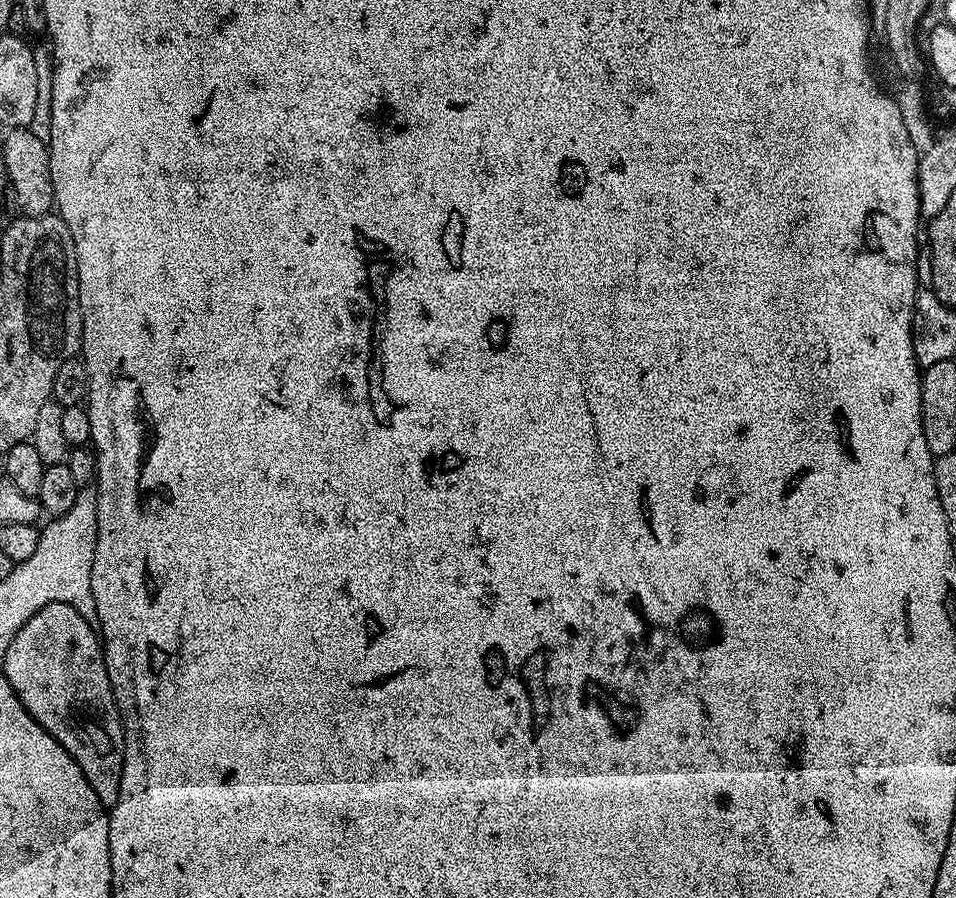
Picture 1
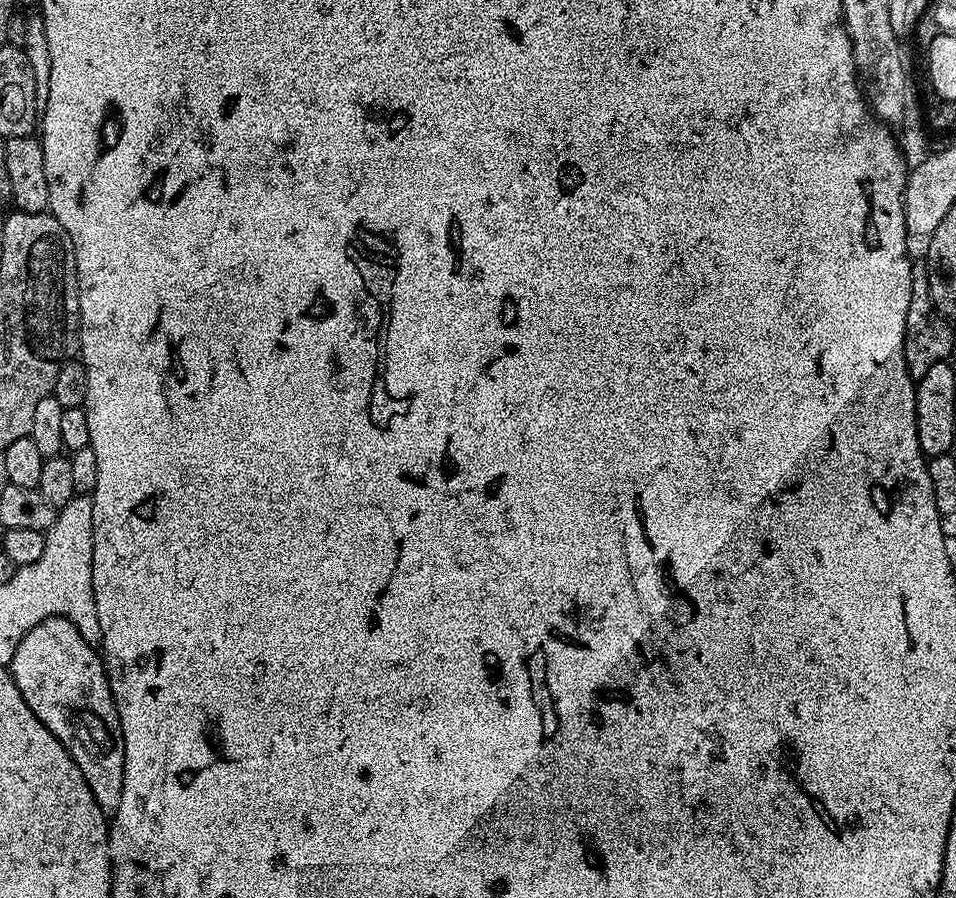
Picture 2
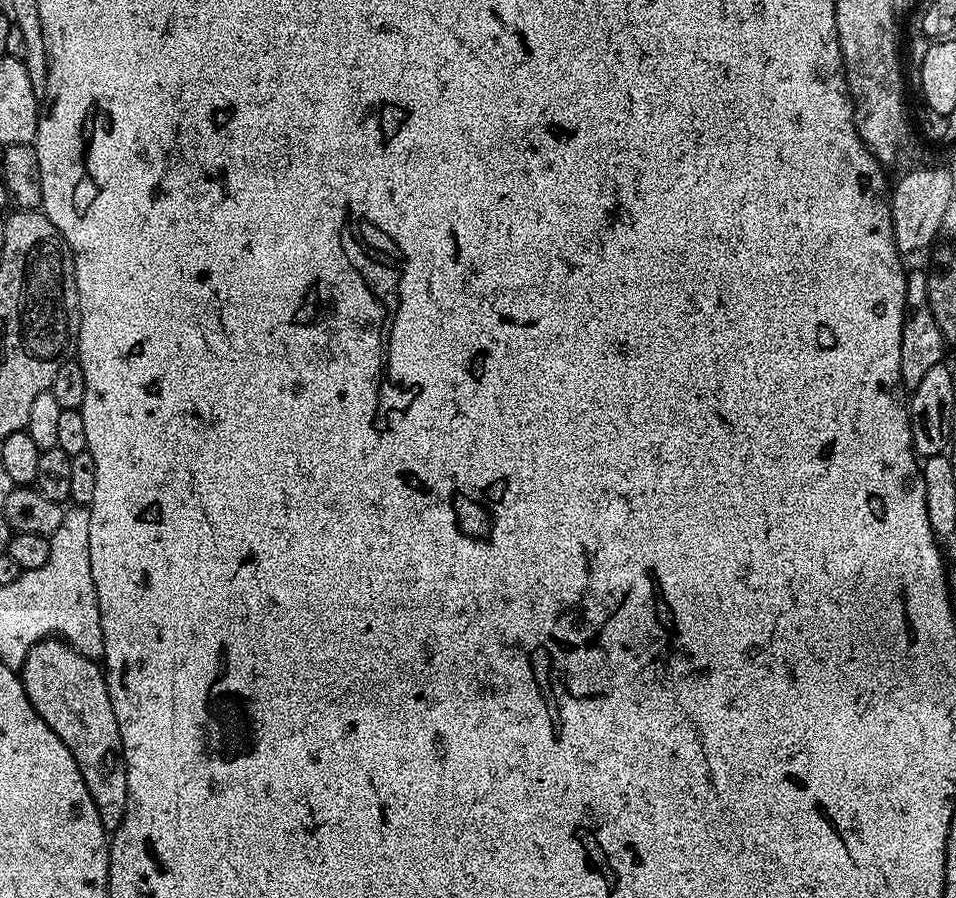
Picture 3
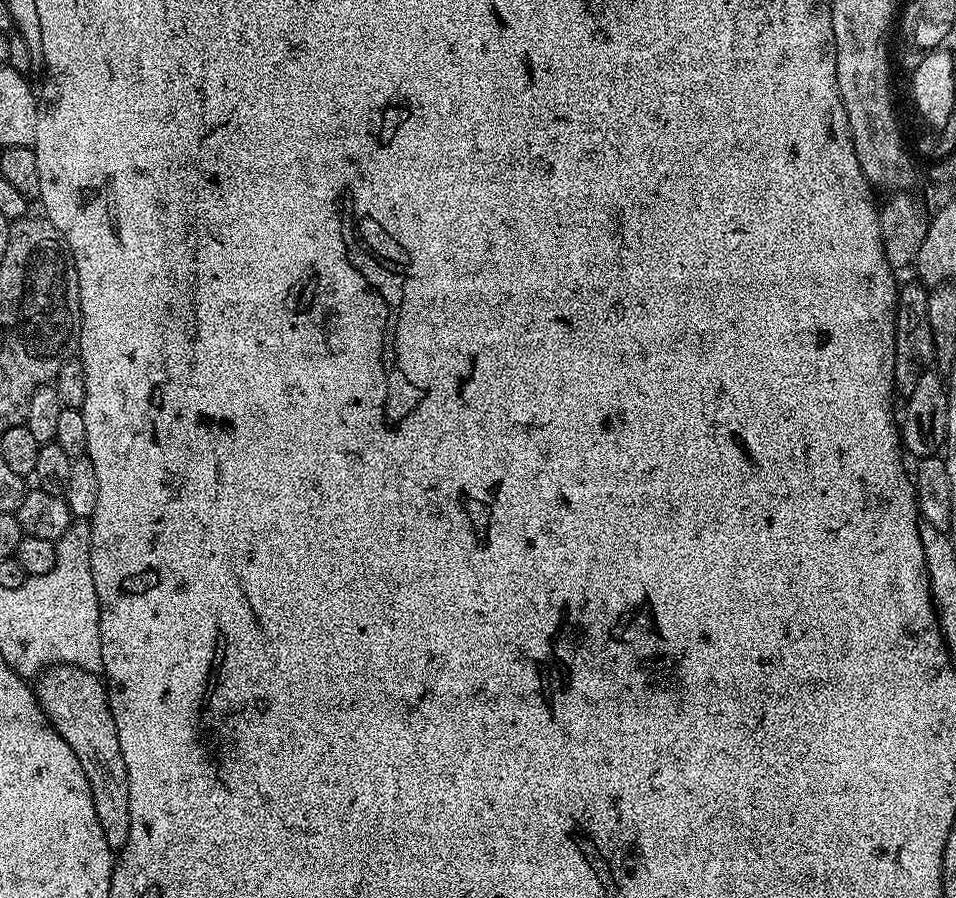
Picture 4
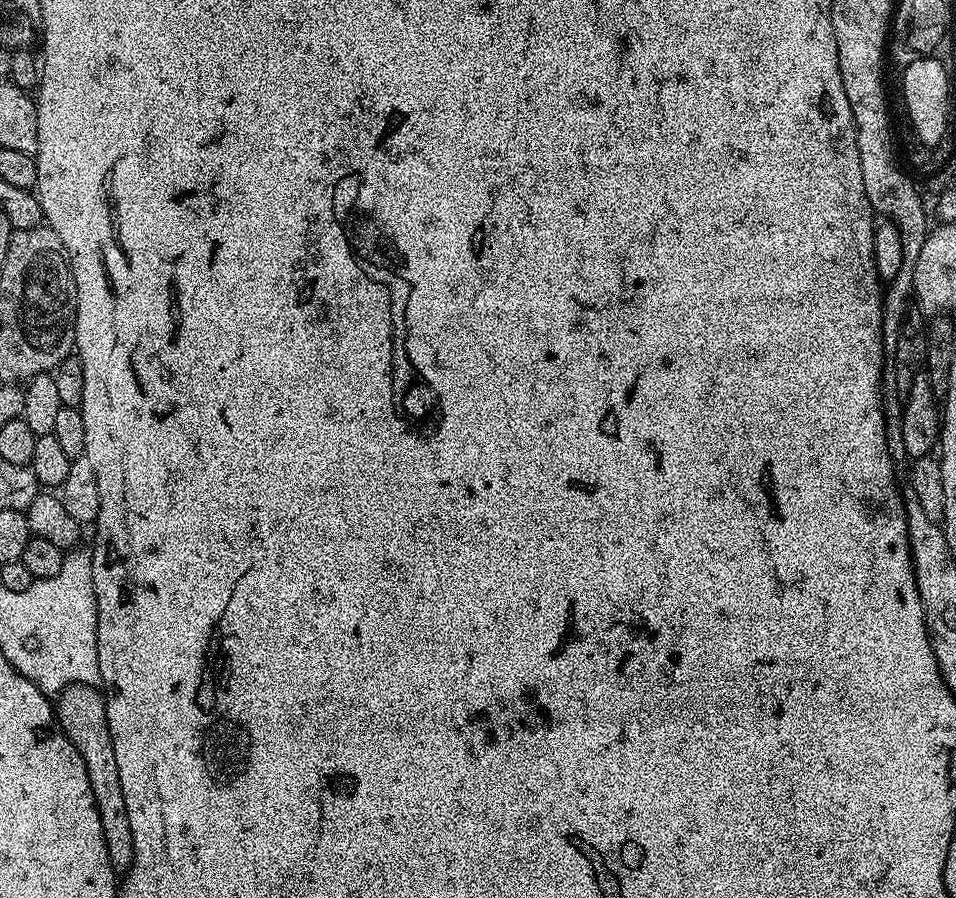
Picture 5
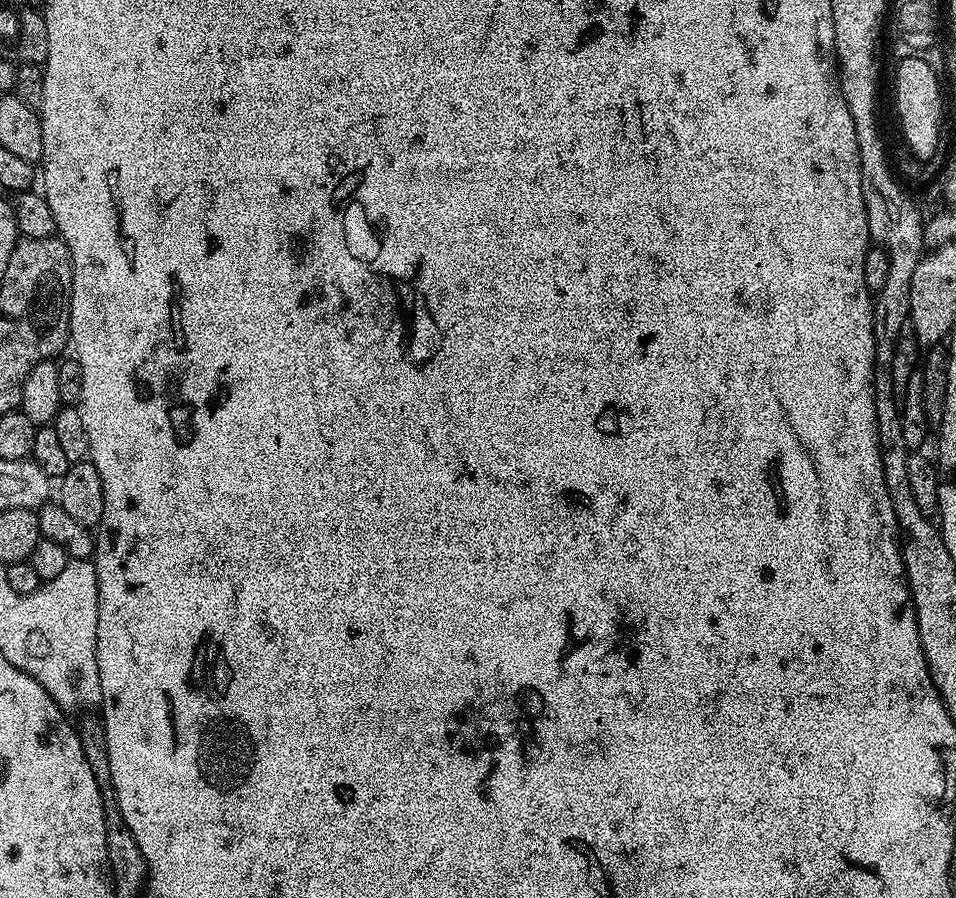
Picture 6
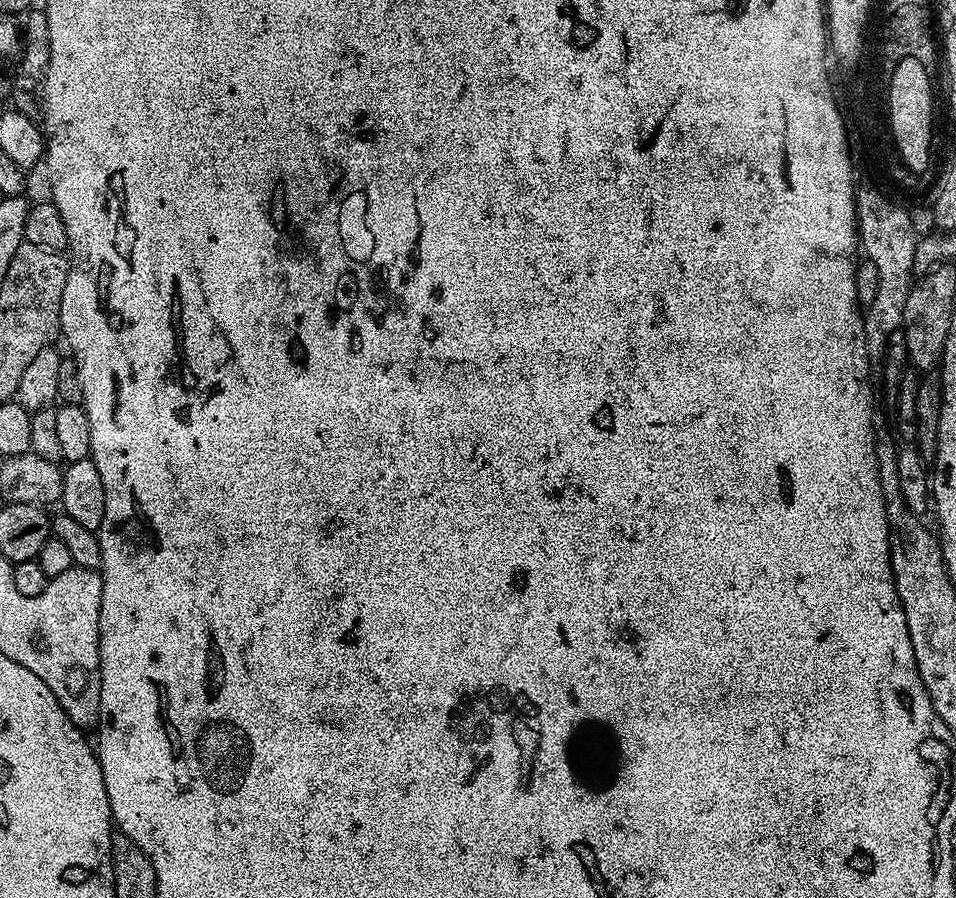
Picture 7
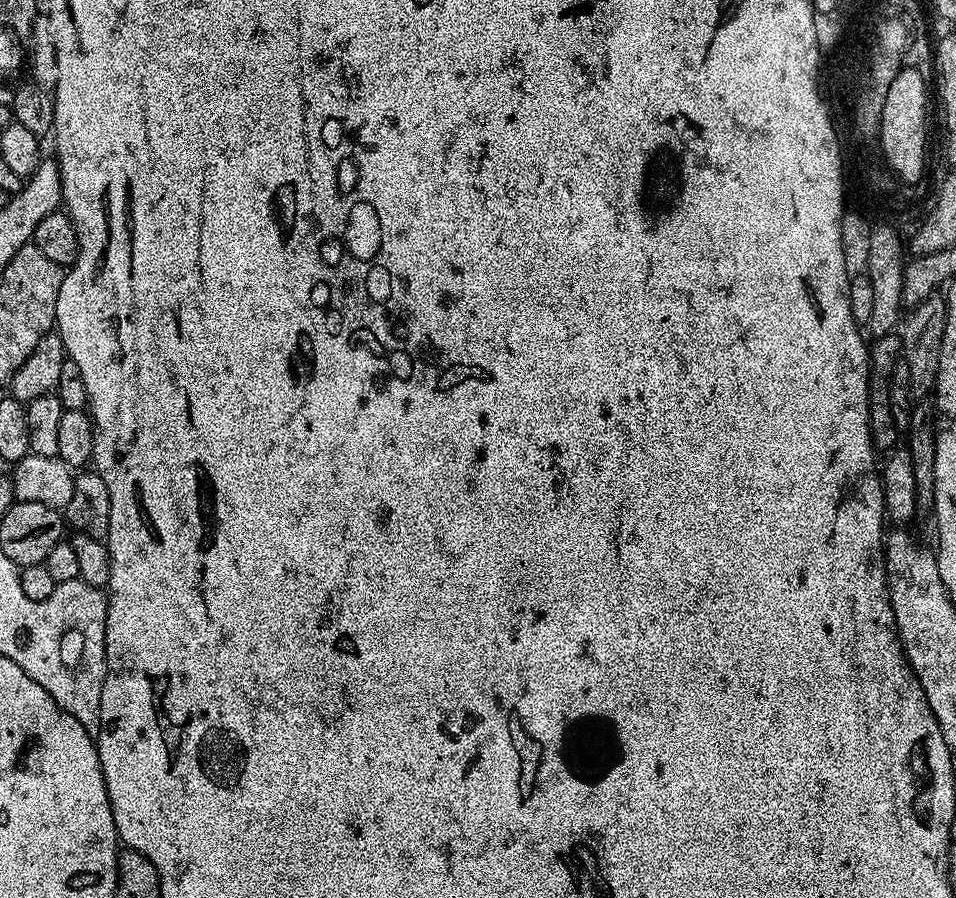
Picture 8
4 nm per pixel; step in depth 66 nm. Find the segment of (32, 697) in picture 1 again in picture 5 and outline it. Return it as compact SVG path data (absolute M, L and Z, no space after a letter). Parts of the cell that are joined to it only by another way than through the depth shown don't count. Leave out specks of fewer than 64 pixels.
M71 684L55 697L54 711L60 729L66 734L66 738L70 738L70 742L86 762L90 790L94 794L112 867L127 870L132 867L134 842L130 834L130 818L126 814L126 798L122 798L122 778L118 778L118 762L114 758L114 742L110 738L103 691L91 684Z

